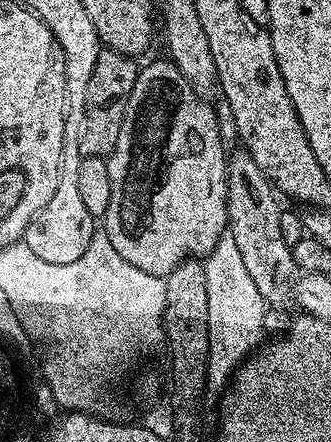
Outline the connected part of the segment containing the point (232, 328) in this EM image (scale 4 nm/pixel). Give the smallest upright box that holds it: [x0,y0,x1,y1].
[203,229,268,394]

